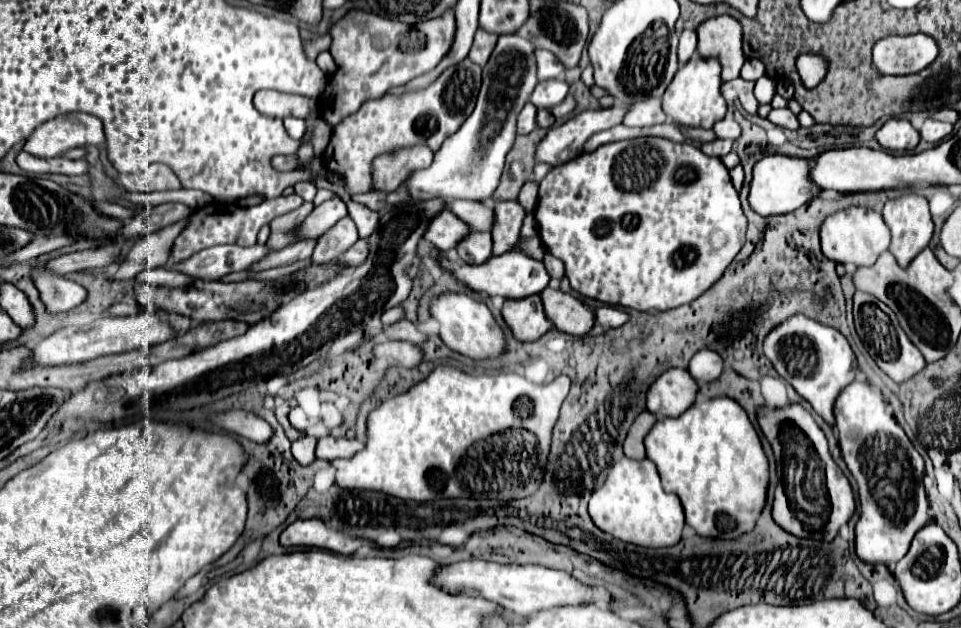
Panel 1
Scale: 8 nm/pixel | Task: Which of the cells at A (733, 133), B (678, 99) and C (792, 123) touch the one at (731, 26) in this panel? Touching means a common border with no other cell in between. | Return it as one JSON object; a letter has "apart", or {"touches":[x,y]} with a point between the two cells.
{"A":"apart","B":{"touches":[711,58]},"C":"apart"}

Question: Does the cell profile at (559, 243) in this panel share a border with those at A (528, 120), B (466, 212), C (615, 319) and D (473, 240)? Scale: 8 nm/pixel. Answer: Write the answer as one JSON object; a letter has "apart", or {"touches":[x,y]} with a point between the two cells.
{"A":"apart","B":"apart","C":{"touches":[617,306]},"D":"apart"}

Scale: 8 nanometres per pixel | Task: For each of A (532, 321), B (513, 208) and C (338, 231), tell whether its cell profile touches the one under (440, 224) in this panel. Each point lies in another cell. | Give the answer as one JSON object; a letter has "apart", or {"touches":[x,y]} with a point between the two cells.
{"A":"apart","B":"apart","C":"apart"}

